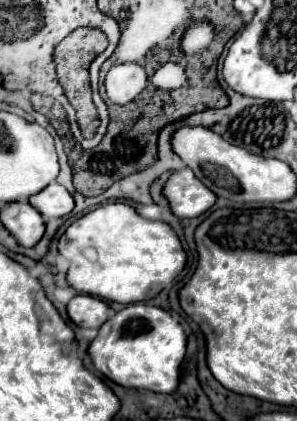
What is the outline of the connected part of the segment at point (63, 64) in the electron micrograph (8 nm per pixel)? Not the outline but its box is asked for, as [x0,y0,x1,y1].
[56,28,108,138]

